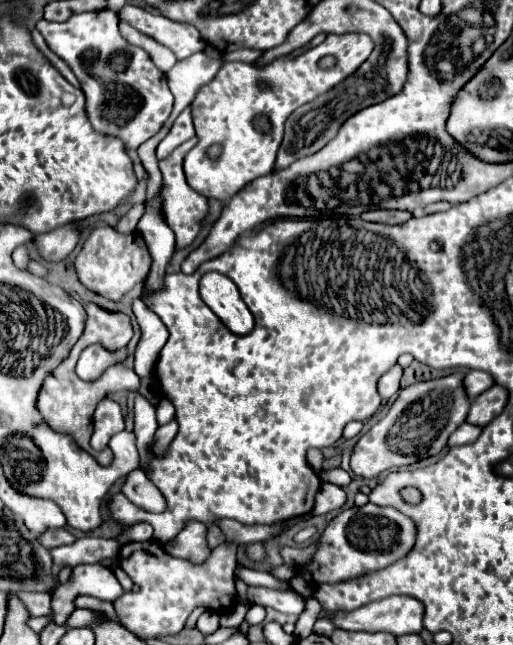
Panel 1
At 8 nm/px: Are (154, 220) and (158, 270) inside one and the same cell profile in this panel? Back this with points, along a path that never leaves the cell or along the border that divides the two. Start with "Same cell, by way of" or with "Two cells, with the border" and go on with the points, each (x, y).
Same cell, by way of (161, 256)

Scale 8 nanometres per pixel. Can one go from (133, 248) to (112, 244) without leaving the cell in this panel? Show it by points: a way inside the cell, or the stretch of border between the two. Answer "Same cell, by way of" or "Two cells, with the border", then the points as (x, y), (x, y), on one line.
Same cell, by way of (123, 244)

